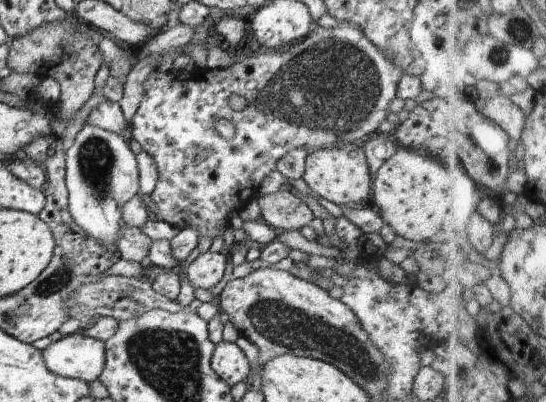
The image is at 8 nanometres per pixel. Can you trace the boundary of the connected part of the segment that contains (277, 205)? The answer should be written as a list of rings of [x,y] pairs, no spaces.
[[[289,186],[274,195],[259,197],[260,219],[272,228],[281,231],[298,231],[312,223],[312,210],[300,200]]]

